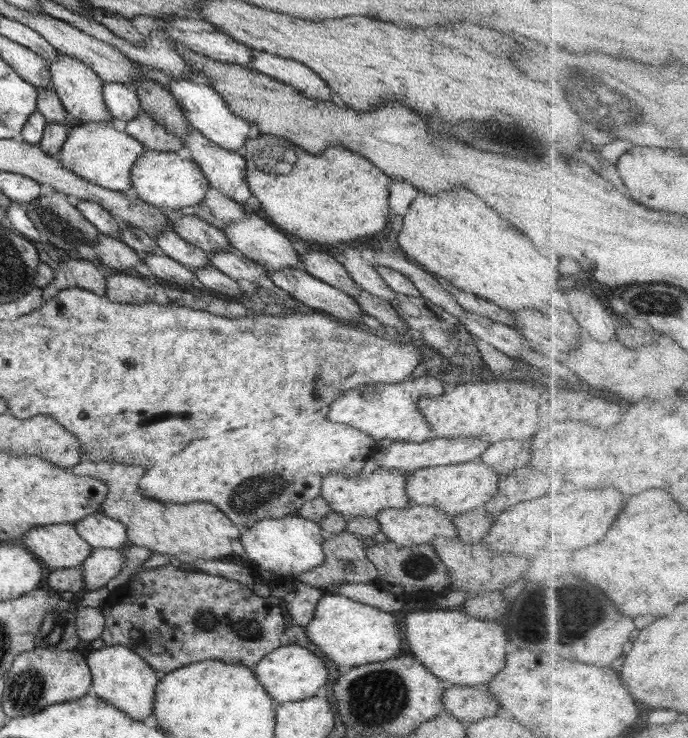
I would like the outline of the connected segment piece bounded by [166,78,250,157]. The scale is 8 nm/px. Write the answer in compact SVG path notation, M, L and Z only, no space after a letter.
M169 78L166 85L182 108L182 113L189 125L196 128L208 141L214 142L219 148L236 152L244 157L243 147L249 139L249 123L231 112L220 93L210 85L195 84L187 78Z

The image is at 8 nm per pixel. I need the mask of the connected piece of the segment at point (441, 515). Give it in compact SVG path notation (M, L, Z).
M412 505L404 509L385 508L375 517L380 523L380 531L386 534L389 541L406 547L431 544L433 539L439 536L451 539L458 535L458 529L452 523L452 516L436 506Z

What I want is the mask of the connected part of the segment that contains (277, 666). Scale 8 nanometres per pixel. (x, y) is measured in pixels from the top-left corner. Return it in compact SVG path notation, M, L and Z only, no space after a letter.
M284 643L263 660L252 666L256 679L264 685L268 696L277 704L304 700L316 696L316 692L328 682L328 670L324 668L324 660L318 658L310 650L300 645Z

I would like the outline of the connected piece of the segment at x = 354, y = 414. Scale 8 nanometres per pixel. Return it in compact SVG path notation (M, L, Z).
M423 375L416 379L409 378L399 383L364 383L336 398L330 408L330 422L348 424L362 431L374 440L390 438L398 442L422 443L432 439L430 423L424 420L417 403L423 398L432 398L444 393L444 386L438 378Z

